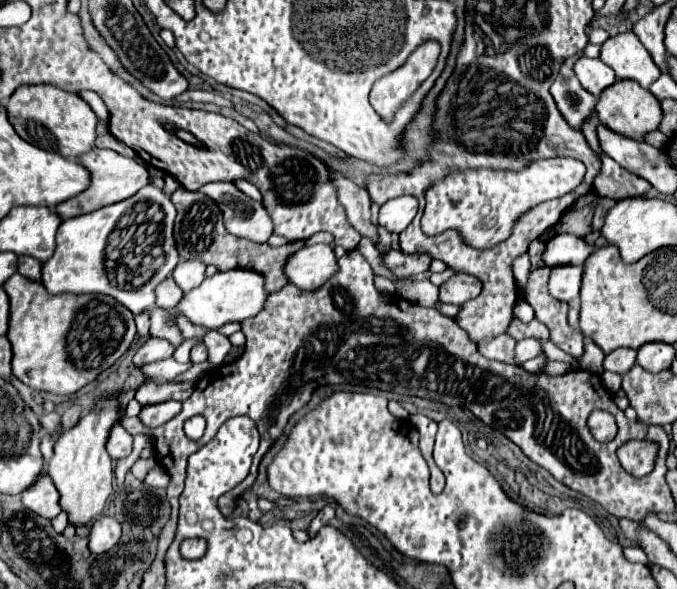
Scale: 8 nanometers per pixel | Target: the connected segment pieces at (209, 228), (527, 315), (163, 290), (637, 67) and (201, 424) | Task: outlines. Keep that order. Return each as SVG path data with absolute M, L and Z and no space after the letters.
M178 188L170 194L172 204L176 206L176 220L174 220L174 238L176 248L182 260L202 260L206 264L216 264L218 270L232 270L232 268L248 268L266 274L266 288L268 292L280 290L288 278L284 276L284 264L288 262L288 256L298 252L304 242L288 242L286 246L272 248L270 244L256 244L248 242L244 238L232 236L224 224L222 224L222 212L216 206L216 202L200 192L188 192L184 188Z
M518 300L516 308L514 308L514 316L520 318L522 322L530 322L534 318L534 310L532 310L532 306L526 300Z
M168 276L168 280L164 280L164 282L156 288L156 296L158 296L156 306L162 306L162 308L172 310L172 308L176 308L176 304L182 300L184 292L180 290L178 284L174 284L174 278Z
M632 30L608 38L602 44L600 60L616 72L618 80L632 78L644 88L650 88L650 84L656 82L660 76L660 70L654 64L652 56L640 44L638 36Z
M202 415L193 416L184 424L186 436L194 441L200 439L206 427L205 418Z

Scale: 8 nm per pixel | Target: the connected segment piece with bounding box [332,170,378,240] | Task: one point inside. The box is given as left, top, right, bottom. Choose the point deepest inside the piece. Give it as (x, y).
(356, 202)

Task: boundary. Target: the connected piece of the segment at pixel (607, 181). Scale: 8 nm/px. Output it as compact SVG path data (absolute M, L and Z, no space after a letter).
M610 156L602 158L602 170L594 178L594 192L614 200L624 200L628 196L644 196L648 192L648 182L630 174L626 168L616 164Z

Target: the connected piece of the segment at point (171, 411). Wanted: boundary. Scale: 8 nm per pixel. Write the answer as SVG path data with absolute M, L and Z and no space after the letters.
M170 400L170 402L164 402L164 404L154 404L154 406L148 406L148 408L142 408L140 412L140 420L150 426L150 428L156 428L160 424L166 424L168 420L171 420L180 414L180 408L182 408L182 402L176 402L176 400Z

